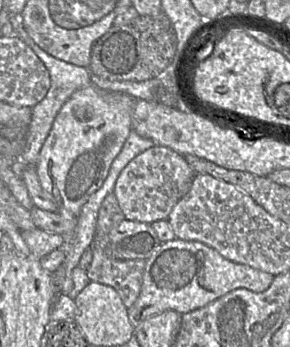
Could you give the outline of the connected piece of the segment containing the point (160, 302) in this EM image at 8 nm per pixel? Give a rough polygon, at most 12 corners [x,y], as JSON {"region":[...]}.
{"region":[[175,238],[146,259],[128,308],[136,328],[274,277]]}

